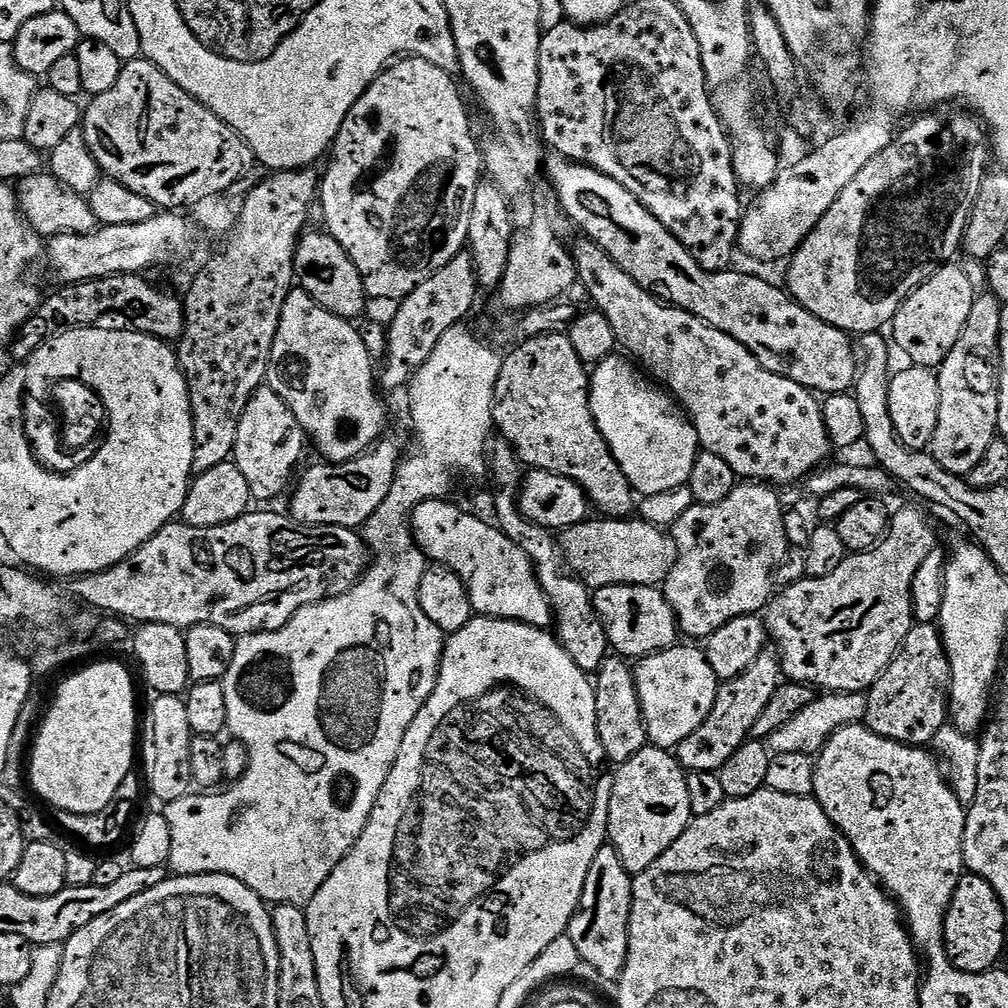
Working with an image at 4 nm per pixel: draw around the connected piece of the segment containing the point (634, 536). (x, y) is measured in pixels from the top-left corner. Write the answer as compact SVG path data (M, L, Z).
M589 518L578 526L567 529L562 536L562 547L567 567L592 590L615 584L663 585L676 561L676 541L665 529L655 528L639 518Z

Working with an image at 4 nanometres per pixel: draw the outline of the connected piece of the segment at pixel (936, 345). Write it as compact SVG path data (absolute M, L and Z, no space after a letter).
M945 266L939 268L925 284L919 284L906 298L890 325L890 340L909 356L913 365L922 368L939 369L940 363L954 350L962 330L970 318L970 310L976 301L976 294L963 267Z

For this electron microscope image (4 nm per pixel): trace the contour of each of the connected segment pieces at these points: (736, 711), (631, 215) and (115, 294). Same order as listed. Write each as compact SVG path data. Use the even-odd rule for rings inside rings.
M772 650L764 651L758 662L754 662L754 666L750 666L750 670L738 678L723 681L716 691L714 710L710 710L706 722L702 722L702 726L698 726L690 738L675 748L674 755L680 761L680 767L688 772L719 773L720 768L726 766L726 761L734 755L734 750L738 750L738 746L750 739L754 722L758 722L762 710L766 710L766 702L770 702L774 690L778 690L781 683L780 658Z
M552 154L545 159L543 171L546 180L552 183L564 212L578 224L589 239L595 241L601 250L619 266L634 282L638 282L649 292L659 293L659 288L668 291L667 299L675 307L694 314L710 326L722 330L722 334L730 334L746 350L750 350L774 374L782 378L790 378L804 388L810 388L817 394L847 392L855 385L858 375L858 356L854 351L854 340L851 335L826 322L822 322L810 310L792 299L783 287L775 288L768 280L760 276L747 276L744 272L724 272L728 270L709 270L700 264L684 245L683 239L671 233L666 226L643 205L634 194L621 182L600 173L590 165L576 163L559 154Z
M137 274L131 278L98 278L81 284L69 284L47 297L40 311L24 324L15 340L11 341L16 362L31 360L34 350L49 336L70 328L105 328L141 332L165 342L179 341L184 334L185 309L183 299Z

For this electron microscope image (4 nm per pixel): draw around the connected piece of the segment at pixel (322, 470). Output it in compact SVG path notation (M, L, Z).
M381 439L363 456L348 460L344 464L319 462L304 477L299 477L300 486L291 493L290 515L299 524L318 526L338 526L339 528L359 529L386 502L390 486L394 486L396 469L402 463L400 448L392 440Z

